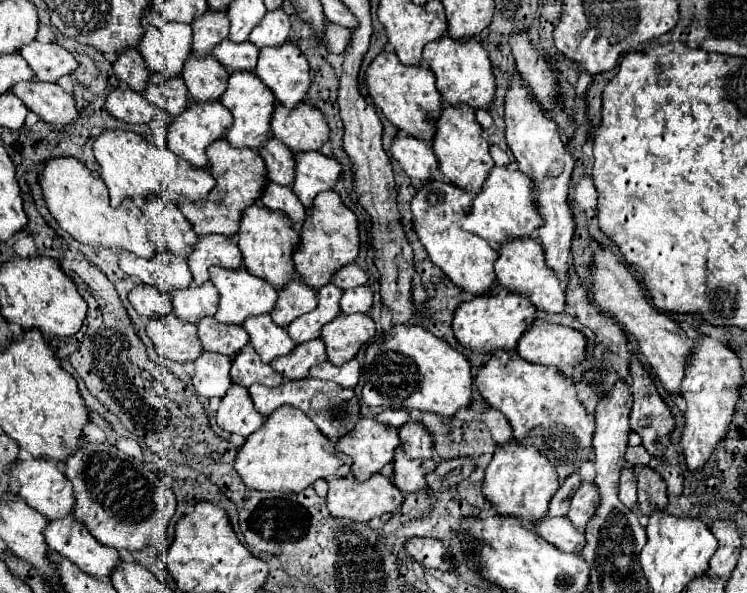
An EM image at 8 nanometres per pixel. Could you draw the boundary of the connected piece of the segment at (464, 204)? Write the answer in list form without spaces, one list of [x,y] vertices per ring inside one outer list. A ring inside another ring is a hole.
[[[431,180],[423,186],[423,190],[417,192],[417,196],[411,202],[413,212],[413,228],[429,252],[429,258],[439,266],[453,284],[457,284],[463,292],[469,296],[481,296],[481,294],[493,294],[495,288],[495,274],[493,274],[493,262],[497,260],[497,250],[477,234],[469,234],[461,230],[457,224],[457,218],[463,218],[469,214],[471,206],[469,192],[457,188],[455,184]],[[435,198],[435,202],[431,202]]]

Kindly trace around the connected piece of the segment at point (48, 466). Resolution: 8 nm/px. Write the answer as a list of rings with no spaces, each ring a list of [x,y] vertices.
[[[33,458],[31,462],[29,462],[29,460],[19,460],[17,464],[11,466],[9,474],[11,474],[13,480],[17,480],[17,482],[21,484],[19,496],[21,496],[33,510],[37,510],[39,514],[45,514],[49,520],[57,520],[57,518],[67,518],[67,516],[71,516],[73,504],[75,504],[73,486],[71,486],[71,482],[65,478],[65,474],[57,468],[55,462],[49,462],[49,460],[43,460],[43,458]]]

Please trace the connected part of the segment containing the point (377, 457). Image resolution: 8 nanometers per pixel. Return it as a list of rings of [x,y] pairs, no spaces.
[[[361,418],[357,428],[341,438],[335,448],[353,458],[351,474],[357,480],[367,480],[381,468],[393,462],[393,454],[399,446],[397,428],[385,426],[371,418]]]

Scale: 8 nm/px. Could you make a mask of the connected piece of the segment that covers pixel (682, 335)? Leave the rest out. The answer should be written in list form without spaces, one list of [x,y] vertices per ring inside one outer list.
[[[607,248],[595,250],[591,274],[593,274],[591,278],[595,284],[595,288],[593,288],[595,304],[603,312],[613,316],[617,322],[621,322],[627,328],[627,332],[631,332],[637,338],[639,348],[641,348],[643,356],[647,358],[647,364],[653,368],[657,378],[663,382],[665,390],[669,394],[679,394],[681,378],[685,376],[685,354],[689,354],[689,350],[693,350],[693,340],[665,312],[659,312],[653,306],[649,306],[641,282],[635,278],[633,272],[629,272],[629,268],[625,264],[619,262],[619,258],[611,250],[607,250]]]

